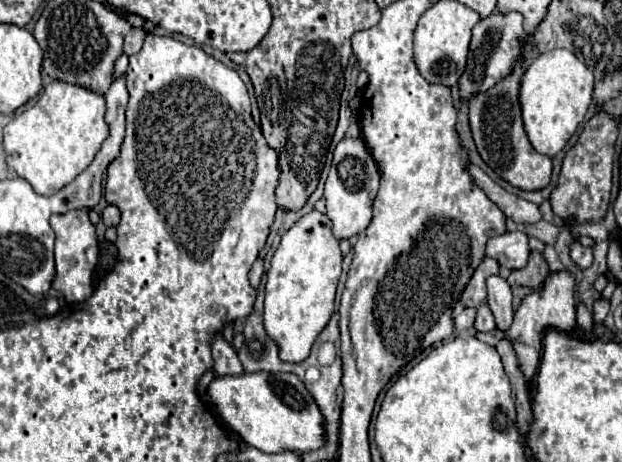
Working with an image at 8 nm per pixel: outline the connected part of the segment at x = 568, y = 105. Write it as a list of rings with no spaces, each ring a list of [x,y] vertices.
[[[553,49],[531,61],[523,75],[519,91],[523,123],[531,145],[539,153],[555,157],[567,145],[567,141],[583,121],[591,103],[591,95],[593,73],[571,51]]]

